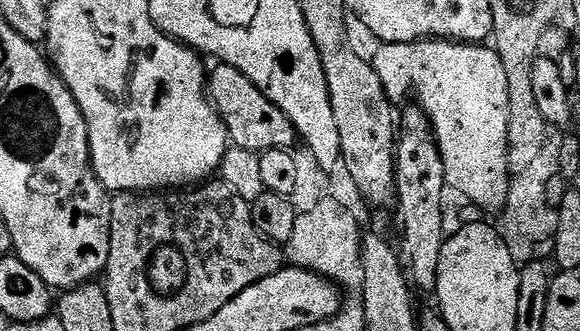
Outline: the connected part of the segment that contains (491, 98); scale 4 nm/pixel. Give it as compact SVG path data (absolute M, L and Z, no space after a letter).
M424 39L421 41L410 41L409 43L393 43L392 45L383 43L378 46L373 64L377 75L381 75L381 83L387 92L387 98L393 103L408 100L407 93L416 89L419 92L417 104L420 109L427 112L427 118L431 120L431 126L435 132L435 138L441 151L441 163L445 165L445 179L452 190L456 189L463 197L468 197L479 209L502 210L507 202L507 196L510 193L513 174L507 163L509 155L509 79L505 75L505 63L501 63L498 53L494 48L488 47L483 43L464 43L462 41L444 41L442 39Z

